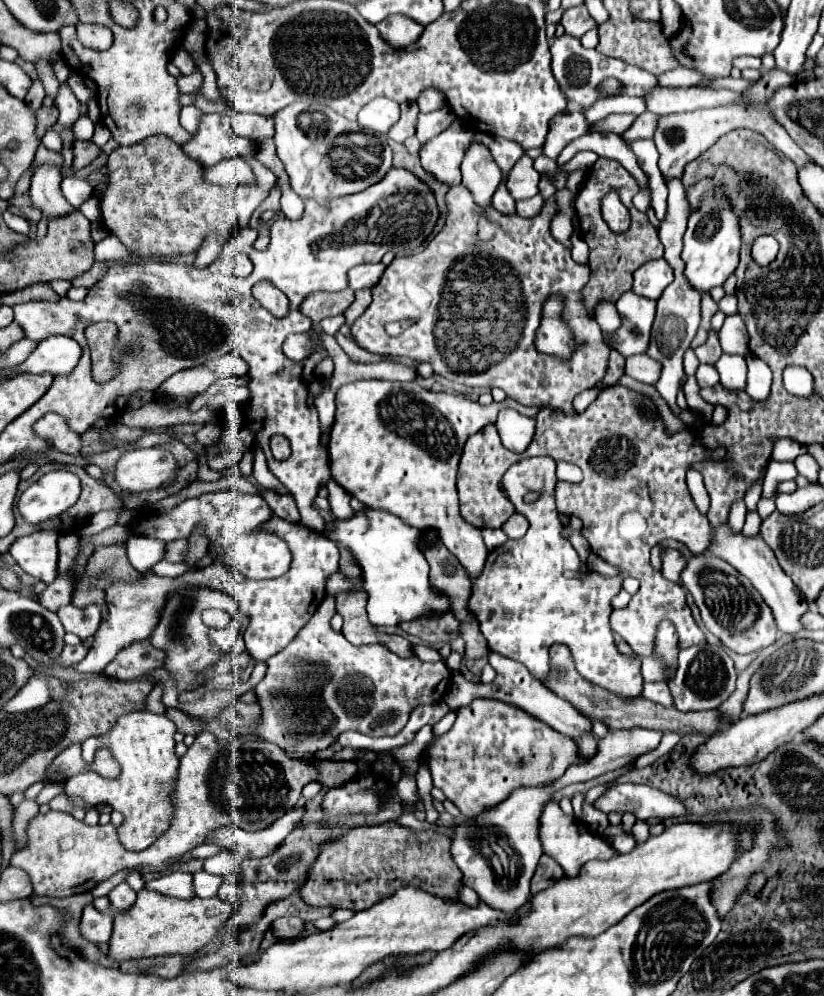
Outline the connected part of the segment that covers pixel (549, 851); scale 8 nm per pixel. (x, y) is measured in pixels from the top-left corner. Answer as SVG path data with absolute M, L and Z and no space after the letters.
M547 804L541 814L541 846L547 856L551 856L565 872L565 876L577 876L581 864L587 860L613 858L617 852L609 846L609 842L597 834L593 834L585 824L573 824L573 816L565 816L557 804Z

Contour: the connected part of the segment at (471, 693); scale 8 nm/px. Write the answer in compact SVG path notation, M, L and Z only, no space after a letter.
M489 652L489 664L497 672L495 680L489 682L489 684L471 684L471 682L459 678L457 674L453 674L453 678L449 682L449 688L447 688L445 696L443 696L443 700L447 702L449 708L467 706L473 698L493 698L493 700L509 702L509 704L515 704L515 706L523 708L531 716L539 718L541 722L549 724L551 728L559 730L565 736L571 736L571 738L573 736L581 736L581 732L591 732L593 730L589 718L585 718L581 712L577 712L569 702L565 702L563 698L559 698L551 690L547 690L537 678L531 676L531 672L521 662L509 660L509 658L505 658L505 656L497 654L497 652Z

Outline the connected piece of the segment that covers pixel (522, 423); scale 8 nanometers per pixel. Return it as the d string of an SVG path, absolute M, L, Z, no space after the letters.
M503 408L495 422L503 446L511 452L525 452L535 436L535 418L519 414L515 408Z

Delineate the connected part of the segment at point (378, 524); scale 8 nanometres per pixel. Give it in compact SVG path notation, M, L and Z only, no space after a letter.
M373 508L355 510L351 518L335 518L333 524L323 530L323 536L347 548L353 556L353 564L357 564L361 570L357 580L345 576L341 570L333 572L333 576L327 580L327 594L337 596L341 592L349 594L363 590L367 596L367 614L371 624L395 626L431 612L441 614L451 610L447 596L437 596L431 592L429 564L417 546L421 530L407 526L397 516Z

